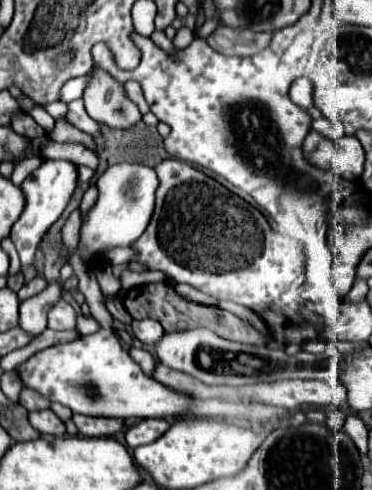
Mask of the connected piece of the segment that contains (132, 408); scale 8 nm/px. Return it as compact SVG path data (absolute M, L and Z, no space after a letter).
M76 209L70 214L62 228L62 240L71 252L69 263L76 270L76 276L80 280L78 290L84 294L94 320L100 324L100 330L90 336L82 336L76 342L50 346L46 350L32 354L26 362L22 362L16 368L20 380L24 382L26 388L40 392L50 402L68 406L76 414L104 416L104 418L132 418L132 416L166 418L166 416L186 414L190 406L190 396L172 392L172 388L166 388L164 384L148 378L140 370L140 366L130 358L122 342L114 336L112 314L106 310L106 304L104 304L106 300L104 300L104 294L100 292L98 280L90 272L90 268L82 264L76 253L80 226L81 213L80 209Z

